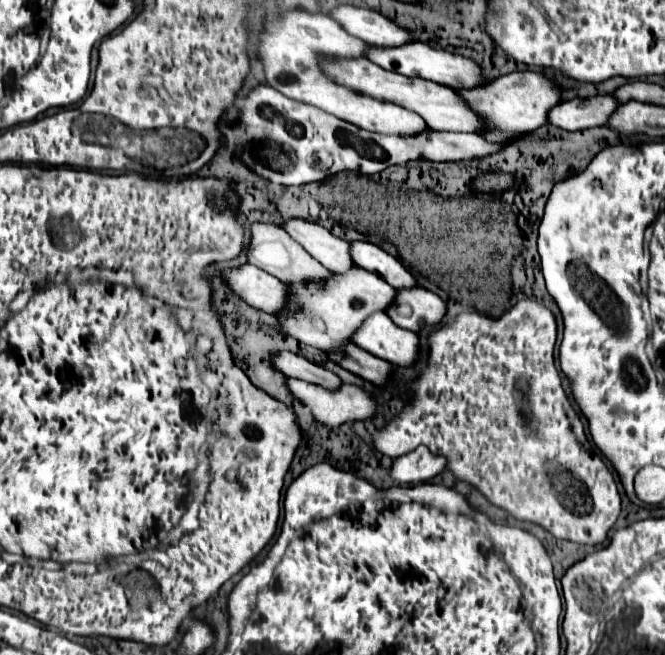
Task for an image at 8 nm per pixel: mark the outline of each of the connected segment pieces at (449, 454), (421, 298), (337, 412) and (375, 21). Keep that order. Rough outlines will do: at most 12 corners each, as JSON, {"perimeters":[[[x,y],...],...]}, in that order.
{"perimeters":[[[519,300],[431,332],[417,446],[517,520],[601,544],[621,512]],[[425,288],[399,290],[409,316],[387,310],[391,320],[411,332],[435,326],[447,304]],[[287,378],[291,394],[327,426],[371,420],[375,398],[355,384],[329,392]],[[337,6],[329,16],[349,34],[387,48],[413,42],[369,8]]]}

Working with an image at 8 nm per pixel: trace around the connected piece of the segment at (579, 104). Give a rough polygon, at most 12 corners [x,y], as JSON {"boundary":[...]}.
{"boundary":[[613,94],[573,98],[549,124],[575,132],[605,126],[619,108]]}

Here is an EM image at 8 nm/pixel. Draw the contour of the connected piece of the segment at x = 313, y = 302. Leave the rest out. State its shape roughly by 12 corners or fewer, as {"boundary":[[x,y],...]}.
{"boundary":[[367,270],[327,286],[287,284],[299,308],[279,328],[323,352],[341,352],[355,330],[395,302]]}

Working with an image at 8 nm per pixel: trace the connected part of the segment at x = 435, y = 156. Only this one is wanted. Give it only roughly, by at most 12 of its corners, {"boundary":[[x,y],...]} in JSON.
{"boundary":[[429,132],[427,160],[459,162],[497,154],[505,144],[479,134]]}

